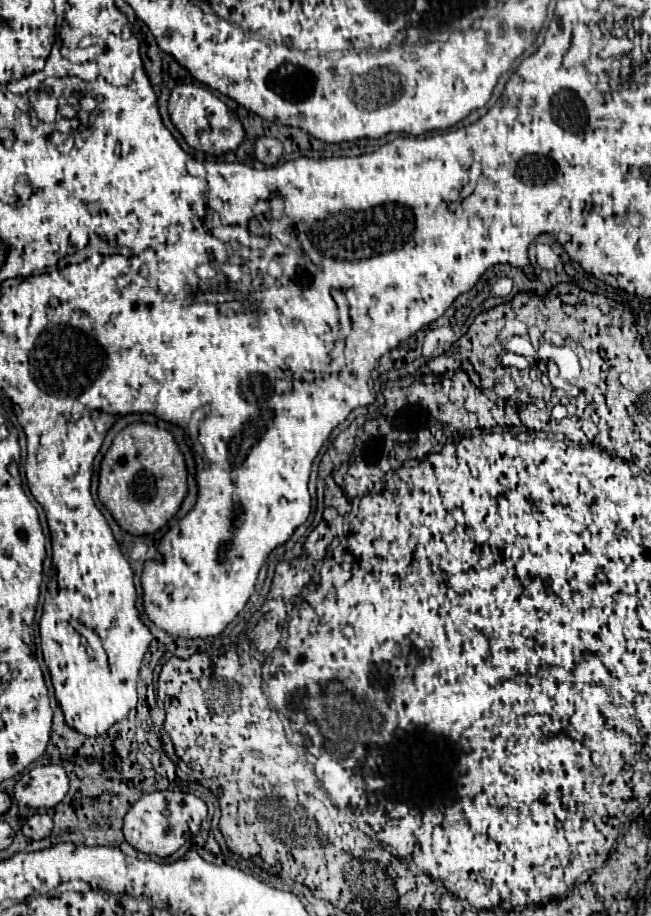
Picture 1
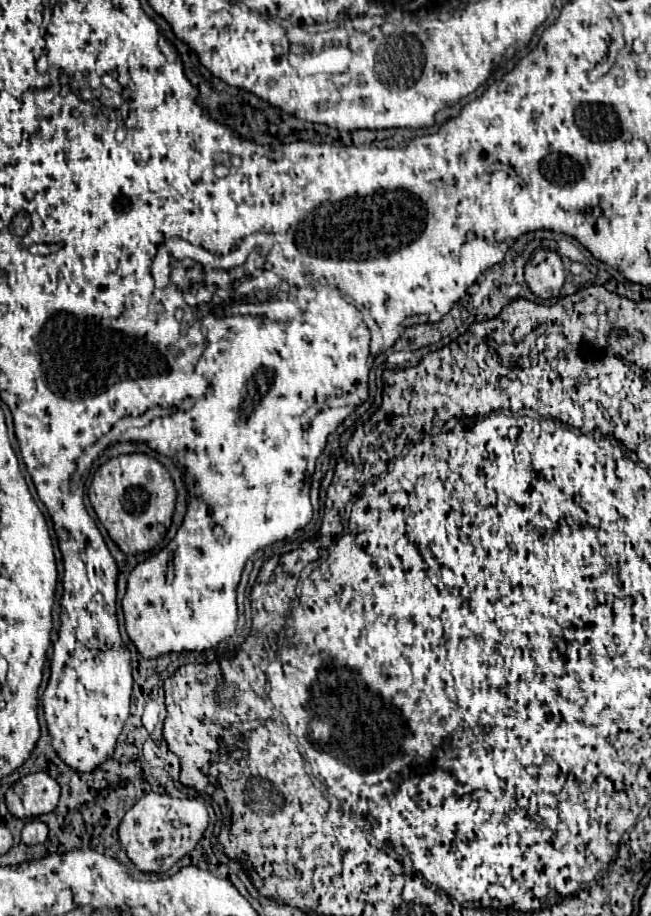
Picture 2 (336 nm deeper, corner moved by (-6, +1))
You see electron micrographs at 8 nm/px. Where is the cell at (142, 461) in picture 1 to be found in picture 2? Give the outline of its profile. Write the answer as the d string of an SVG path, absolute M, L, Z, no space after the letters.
M127 453L103 463L89 487L89 501L109 537L123 553L135 555L163 541L175 511L177 489L169 471L147 453Z

